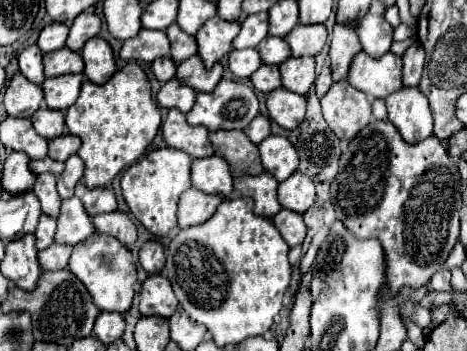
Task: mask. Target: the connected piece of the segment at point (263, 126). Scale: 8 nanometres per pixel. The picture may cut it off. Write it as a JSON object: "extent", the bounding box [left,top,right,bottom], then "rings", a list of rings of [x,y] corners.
{"extent":[245,115,271,145],"rings":[[[263,115],[255,117],[255,121],[251,121],[251,125],[247,125],[247,129],[245,129],[245,135],[247,135],[255,145],[261,143],[265,137],[269,137],[269,133],[271,133],[271,125],[269,125],[269,119],[263,117]]]}

